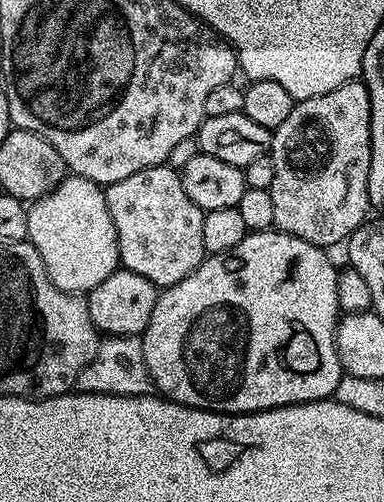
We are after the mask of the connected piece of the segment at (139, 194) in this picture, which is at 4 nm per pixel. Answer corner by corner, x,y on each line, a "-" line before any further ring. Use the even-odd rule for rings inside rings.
169,164
149,166
105,187
108,212
118,237
118,260
125,269
165,288
184,280
199,264
204,248
203,210
184,192
181,173

